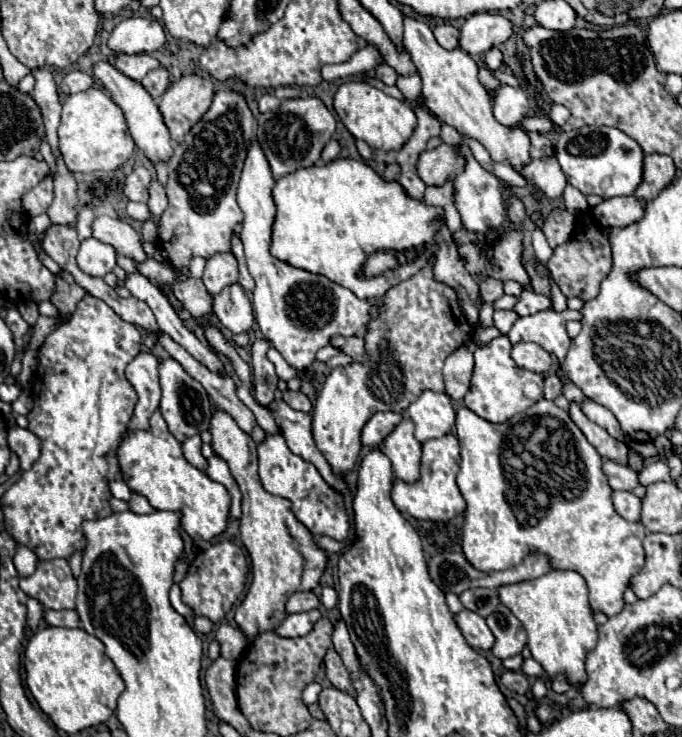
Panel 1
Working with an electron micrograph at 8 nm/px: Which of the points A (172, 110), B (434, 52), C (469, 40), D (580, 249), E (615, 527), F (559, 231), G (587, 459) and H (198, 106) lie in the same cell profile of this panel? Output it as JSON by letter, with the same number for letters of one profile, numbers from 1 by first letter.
{"A":1,"B":2,"C":3,"D":4,"E":5,"F":6,"G":5,"H":1}

